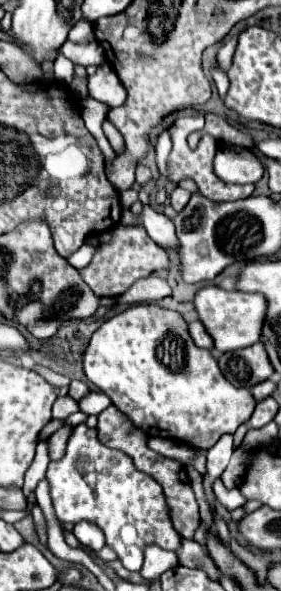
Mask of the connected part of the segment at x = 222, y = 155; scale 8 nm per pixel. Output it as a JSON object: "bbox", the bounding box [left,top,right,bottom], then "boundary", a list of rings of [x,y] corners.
{"bbox":[215,145,263,183],"boundary":[[[225,145],[215,155],[215,173],[227,183],[257,183],[263,165],[251,151]]]}

